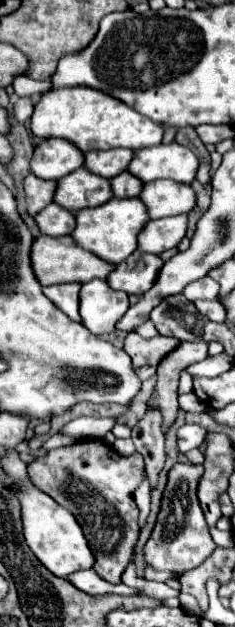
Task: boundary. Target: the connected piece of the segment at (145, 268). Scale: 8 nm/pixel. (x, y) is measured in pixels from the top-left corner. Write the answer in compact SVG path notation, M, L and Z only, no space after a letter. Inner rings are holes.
M136 250L122 262L122 266L116 266L116 270L108 276L108 284L114 290L124 290L126 294L144 294L154 286L156 276L162 268L162 260L156 254L146 254Z

